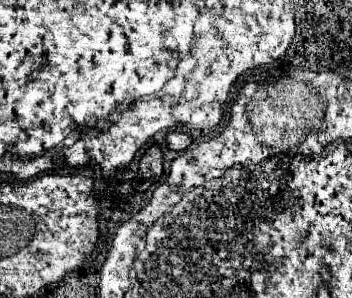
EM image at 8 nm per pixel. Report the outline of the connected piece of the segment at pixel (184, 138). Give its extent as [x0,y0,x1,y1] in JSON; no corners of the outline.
[166,133,192,151]

